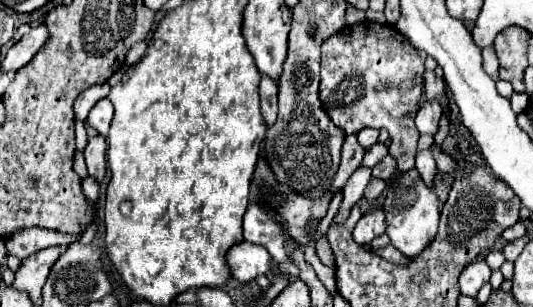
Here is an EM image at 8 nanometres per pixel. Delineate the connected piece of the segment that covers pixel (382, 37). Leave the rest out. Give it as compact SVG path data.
M355 23L341 29L337 35L329 37L321 45L321 101L329 117L337 127L341 127L347 135L359 133L365 127L387 129L391 135L391 157L397 159L399 171L409 171L415 167L417 155L417 139L419 131L413 123L413 115L417 115L417 107L423 95L423 61L425 51L415 49L395 27L387 23Z

